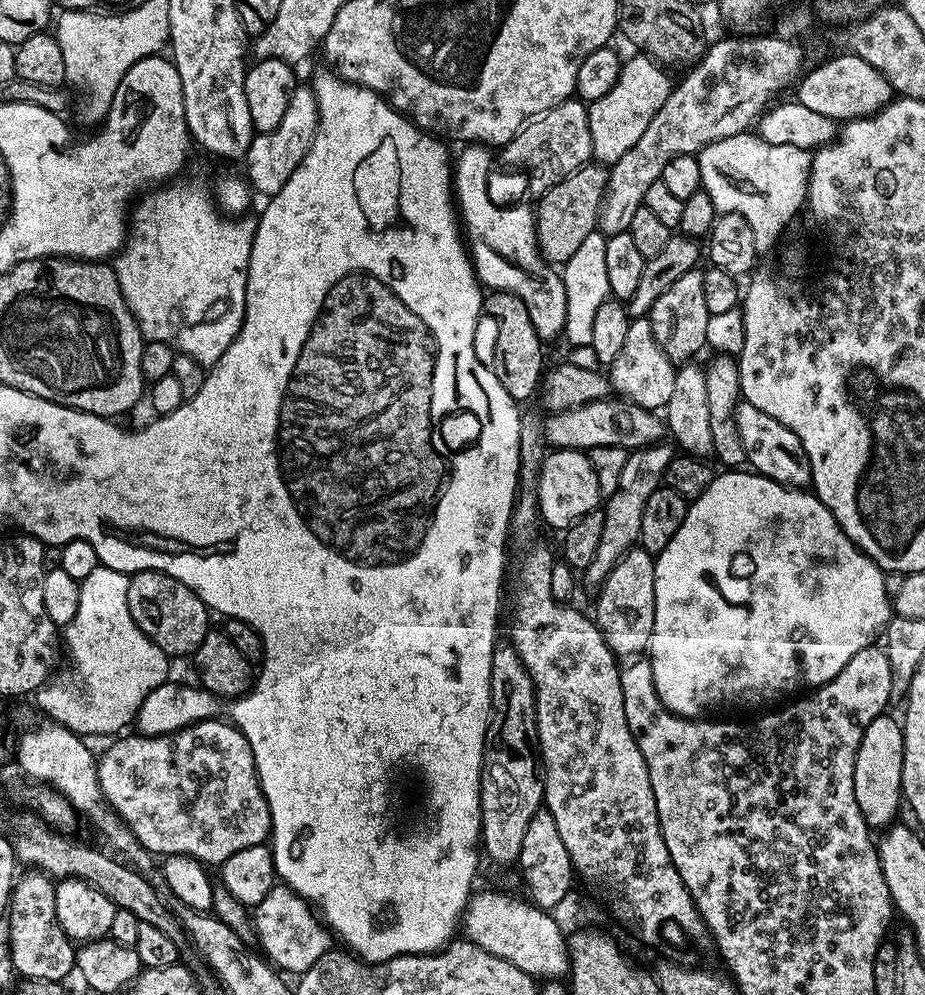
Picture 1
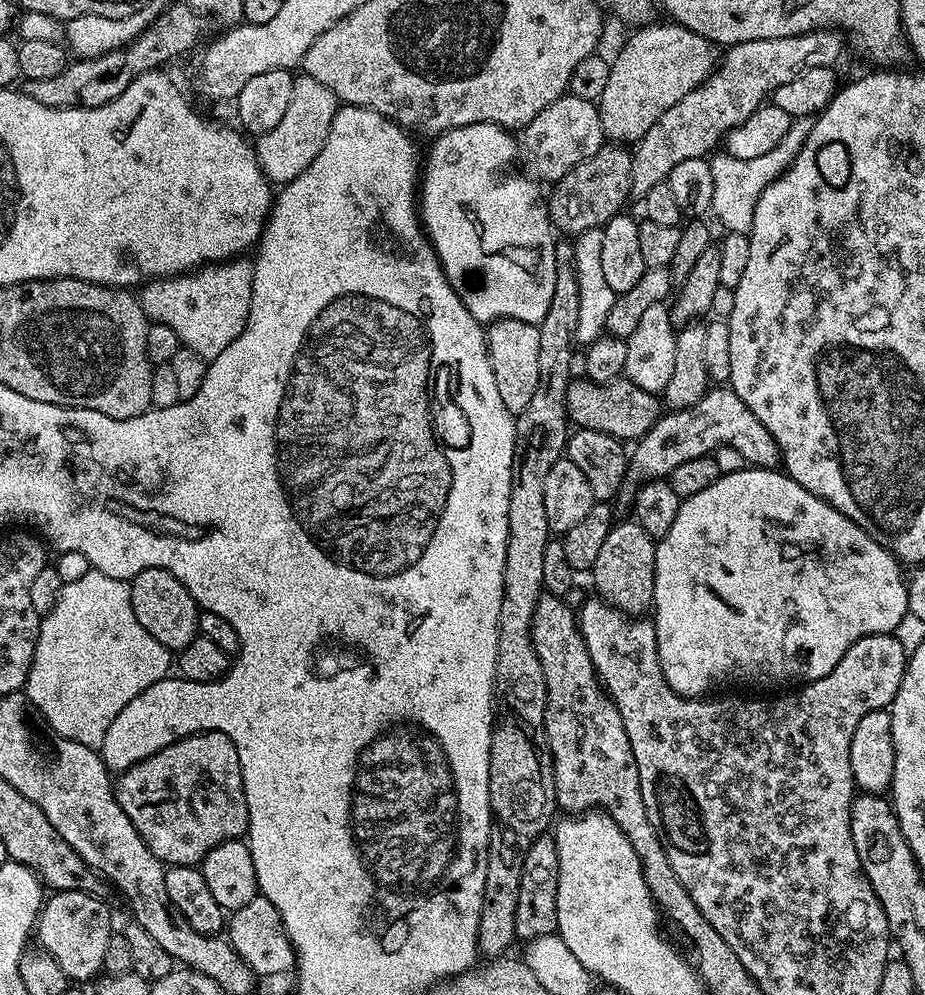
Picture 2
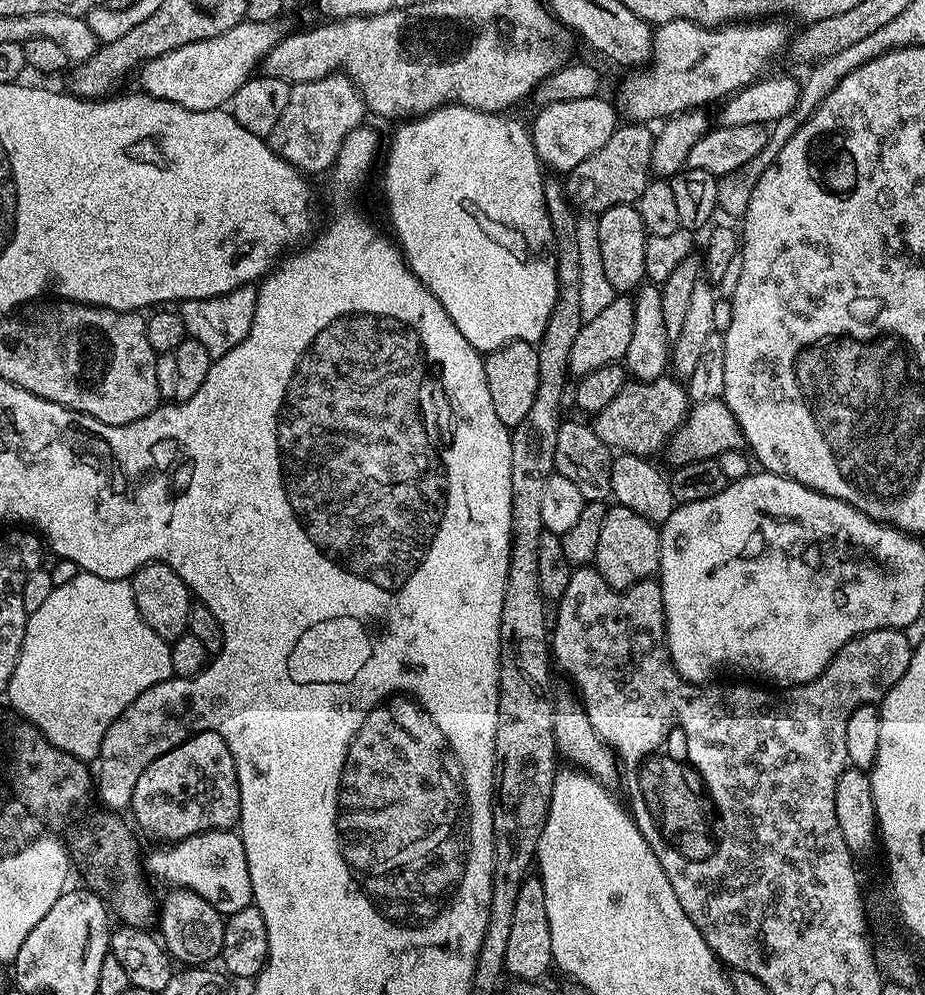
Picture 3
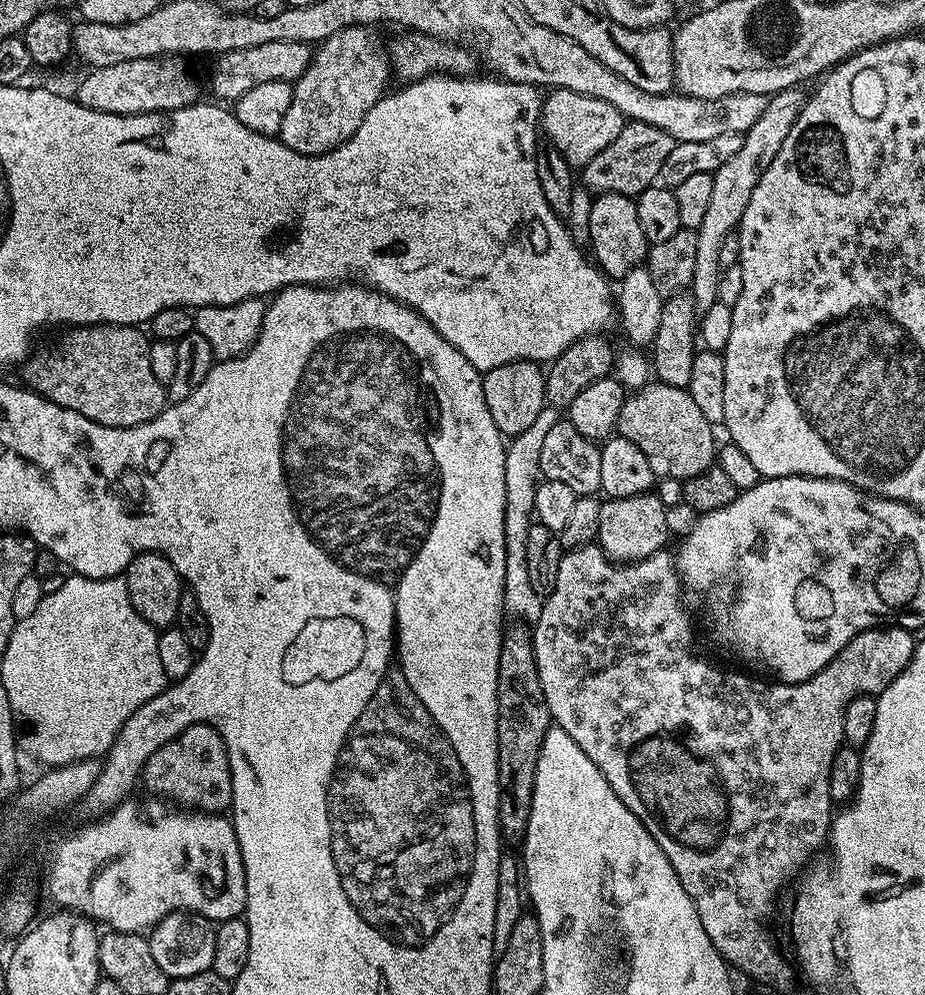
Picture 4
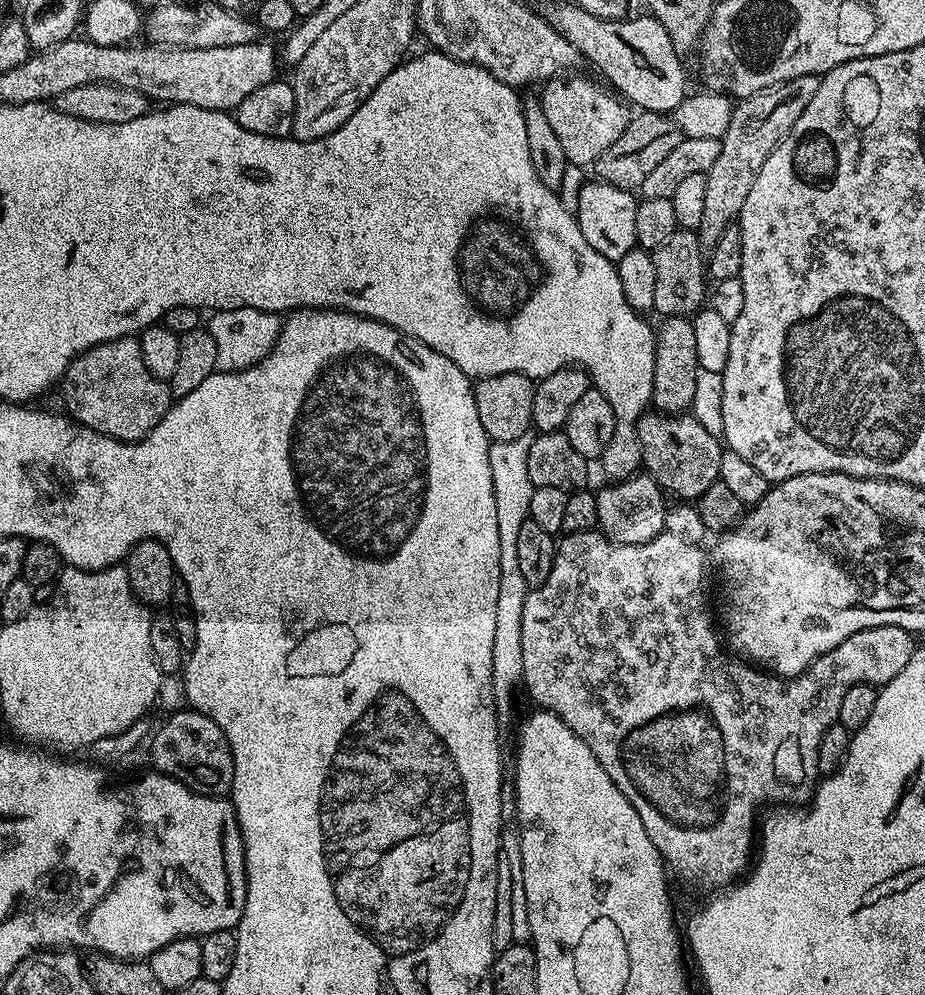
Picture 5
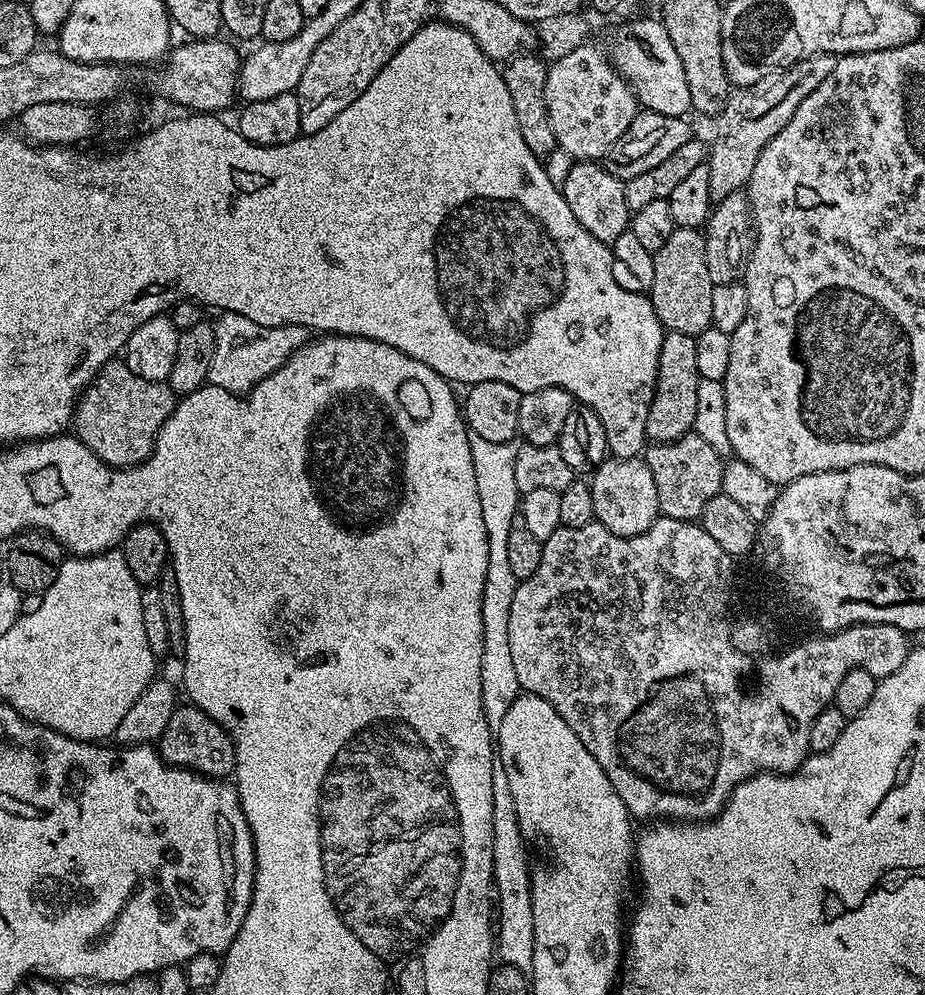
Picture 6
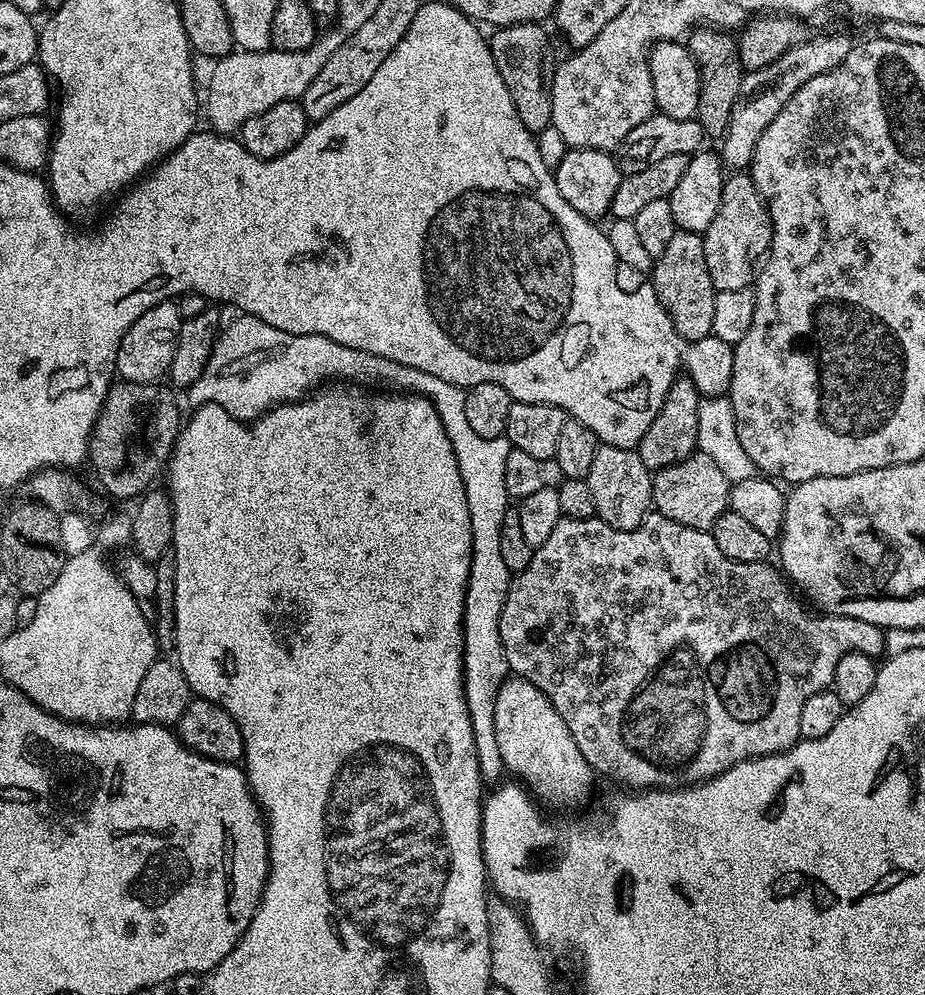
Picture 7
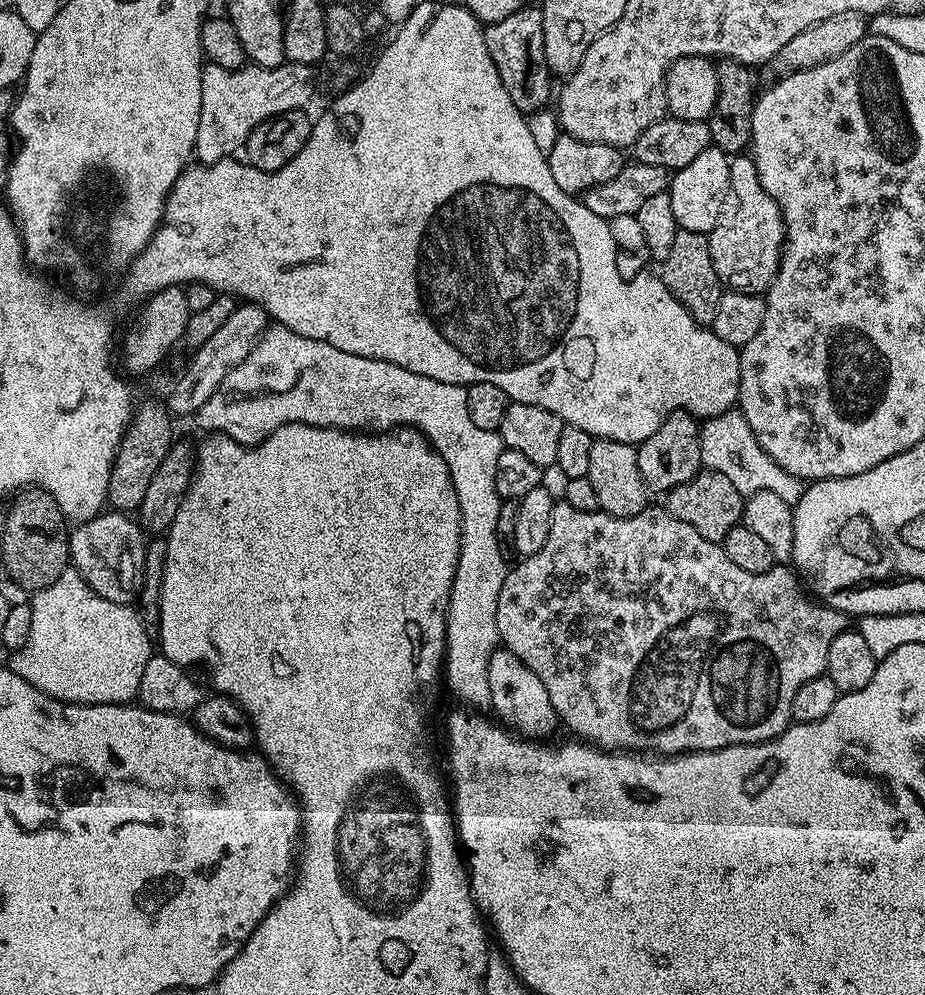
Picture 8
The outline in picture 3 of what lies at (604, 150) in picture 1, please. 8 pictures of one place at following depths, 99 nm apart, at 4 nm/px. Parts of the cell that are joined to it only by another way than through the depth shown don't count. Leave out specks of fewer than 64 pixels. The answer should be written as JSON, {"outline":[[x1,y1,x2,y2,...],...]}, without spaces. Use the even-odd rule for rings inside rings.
{"outline":[[768,18,763,22,741,22,725,24,722,28,704,28,689,20,675,20,659,25,652,34,652,58,647,65,633,71,624,80,620,88,618,108,632,122,663,121,678,112,700,110,711,100,723,101,729,94,740,91,748,84,754,83,768,72,767,68,790,48,788,28,776,18]]}

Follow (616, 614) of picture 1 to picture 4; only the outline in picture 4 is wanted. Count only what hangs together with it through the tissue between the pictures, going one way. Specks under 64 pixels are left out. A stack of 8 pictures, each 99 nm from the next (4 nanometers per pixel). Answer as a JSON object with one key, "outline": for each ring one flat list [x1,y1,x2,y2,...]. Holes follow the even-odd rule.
{"outline":[[655,491,634,494,630,498,608,498,598,510,596,540,604,555,621,564,645,560,661,551,668,540,668,512]]}

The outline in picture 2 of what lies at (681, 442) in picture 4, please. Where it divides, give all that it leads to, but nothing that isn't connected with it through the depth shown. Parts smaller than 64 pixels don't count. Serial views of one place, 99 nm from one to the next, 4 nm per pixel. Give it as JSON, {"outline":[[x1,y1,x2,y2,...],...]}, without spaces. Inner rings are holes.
{"outline":[[587,378,573,379,566,390,566,408,569,421,576,428,598,430,621,442,641,440,662,415,657,393,642,390,642,386,634,386,627,378,611,380,608,384,595,384]]}

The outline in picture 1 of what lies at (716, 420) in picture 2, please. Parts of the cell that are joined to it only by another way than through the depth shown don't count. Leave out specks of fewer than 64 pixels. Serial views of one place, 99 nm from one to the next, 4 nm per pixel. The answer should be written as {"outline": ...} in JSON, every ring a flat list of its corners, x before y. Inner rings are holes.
{"outline":[[741,399,736,406,736,425,738,438,742,438,744,459,759,475,801,490,811,485,810,462,806,458,806,450,802,450,802,442,793,430,782,426,778,418,770,418,770,414,758,410,758,406,754,406,746,399],[668,442,647,444,645,448,634,448,629,451,626,466,622,466,618,490,614,490,614,494,610,494,603,501,602,538,598,542,598,551,594,554,590,566,583,569,583,583,585,580,593,586,603,584,617,560,622,559,629,548,639,541,642,530,642,510,646,510,646,501,650,499,650,494,654,494,654,490,663,485,666,466,670,466,673,455,673,445]]}

